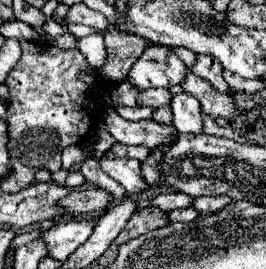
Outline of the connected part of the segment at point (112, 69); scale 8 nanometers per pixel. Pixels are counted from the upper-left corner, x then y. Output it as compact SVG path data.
M109 28L103 36L109 56L105 66L97 70L97 74L113 82L123 82L129 74L129 68L149 46L149 40L143 40L141 36L123 36L123 32L115 32L115 28Z

